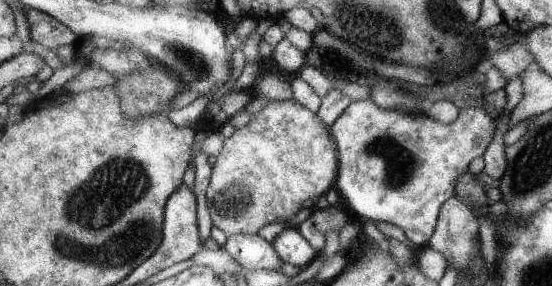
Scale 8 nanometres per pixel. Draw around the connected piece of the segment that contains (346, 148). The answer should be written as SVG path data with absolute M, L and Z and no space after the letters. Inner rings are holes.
M365 99L362 101L353 101L347 110L339 116L339 120L335 124L331 124L331 136L333 141L336 142L340 157L339 157L339 175L335 189L347 199L349 206L354 210L355 215L362 220L382 220L385 222L393 223L401 228L407 238L417 246L424 247L428 244L429 239L432 238L433 233L436 231L436 226L440 217L441 207L444 206L447 200L451 199L456 194L456 186L460 182L460 179L469 170L469 164L477 158L477 156L484 156L487 146L491 144L493 136L495 136L495 122L494 118L491 118L487 114L487 110L482 107L470 106L460 109L458 117L448 124L442 124L441 122L428 118L424 113L411 113L403 109L384 109L379 106L373 99Z

